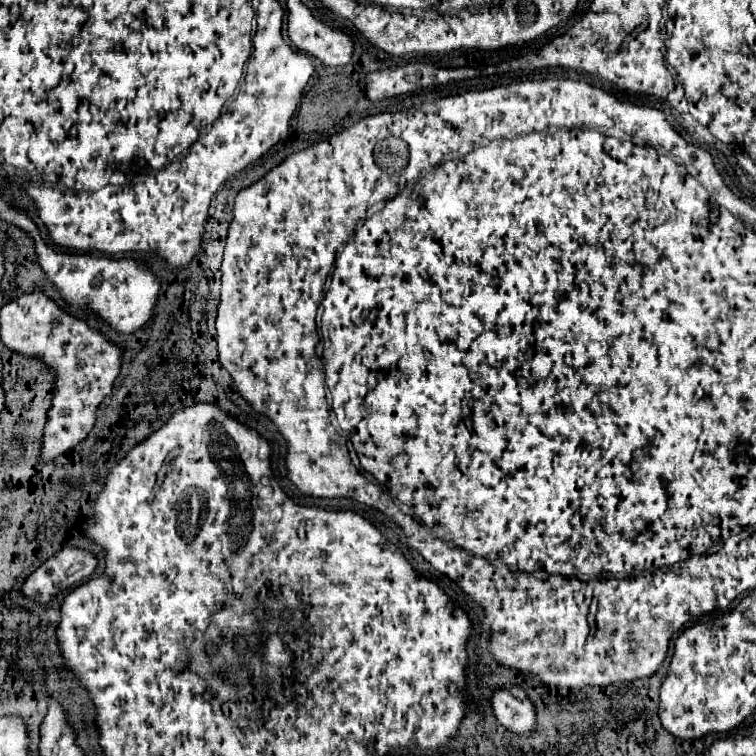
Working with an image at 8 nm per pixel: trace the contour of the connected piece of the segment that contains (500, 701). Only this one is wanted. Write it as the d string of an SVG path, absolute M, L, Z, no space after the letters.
M520 687L498 689L490 697L490 705L498 721L520 735L536 731L536 711Z

